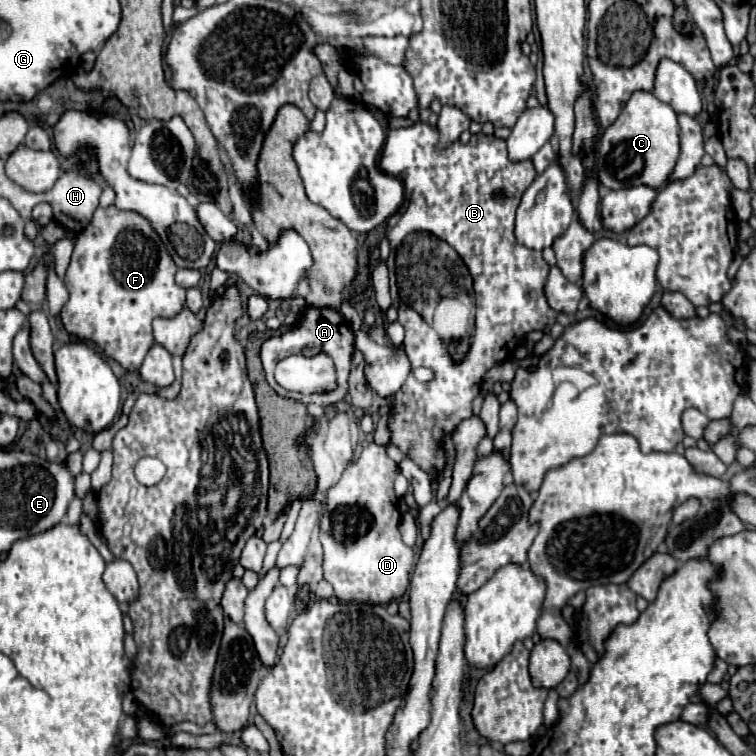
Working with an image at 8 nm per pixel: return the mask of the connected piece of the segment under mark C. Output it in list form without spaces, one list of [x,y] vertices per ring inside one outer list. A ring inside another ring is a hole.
[[[634,91],[618,119],[604,129],[598,145],[598,179],[608,189],[648,185],[658,189],[666,183],[680,153],[678,121],[670,105],[648,91]]]

